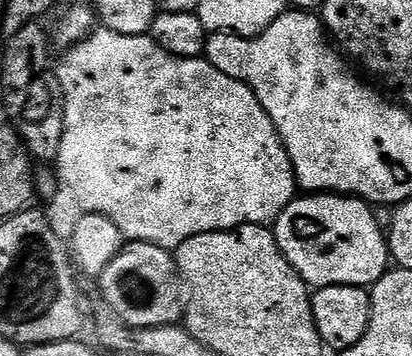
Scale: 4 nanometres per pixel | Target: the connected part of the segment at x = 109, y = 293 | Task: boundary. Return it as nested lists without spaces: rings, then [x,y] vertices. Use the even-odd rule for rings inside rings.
[[[129,241],[118,256],[106,264],[98,285],[105,304],[112,309],[109,311],[118,321],[134,330],[175,326],[186,310],[182,301],[182,279],[176,269],[173,251],[163,250],[154,244]]]

